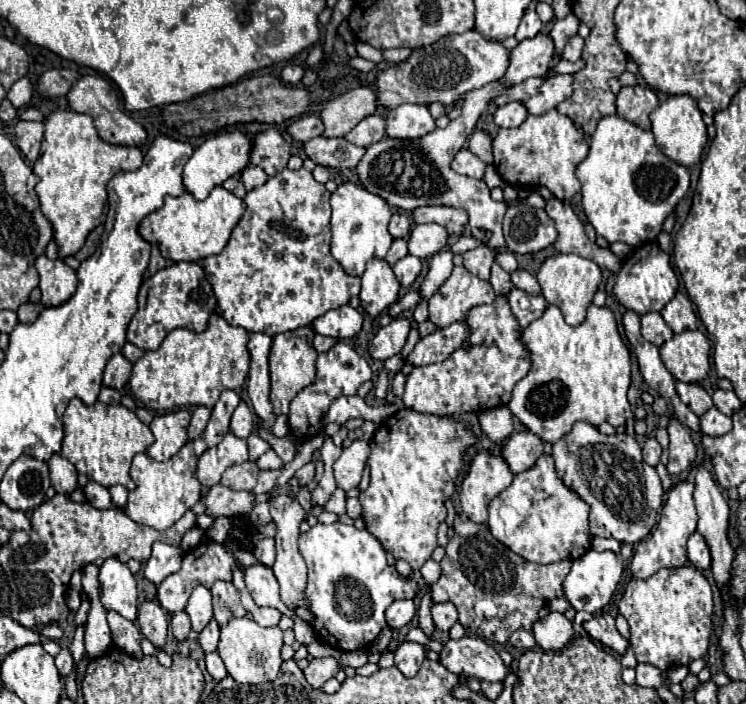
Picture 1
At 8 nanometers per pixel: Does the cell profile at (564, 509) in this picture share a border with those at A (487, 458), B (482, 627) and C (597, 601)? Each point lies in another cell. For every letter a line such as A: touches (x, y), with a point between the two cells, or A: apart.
A: touches (496, 496)
B: touches (519, 554)
C: touches (583, 554)

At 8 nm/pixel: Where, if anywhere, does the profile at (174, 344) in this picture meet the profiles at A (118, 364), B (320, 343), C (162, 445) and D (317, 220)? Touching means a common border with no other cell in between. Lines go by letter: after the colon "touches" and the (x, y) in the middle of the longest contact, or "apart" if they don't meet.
A: touches (130, 375)
B: apart
C: touches (169, 410)
D: touches (233, 324)

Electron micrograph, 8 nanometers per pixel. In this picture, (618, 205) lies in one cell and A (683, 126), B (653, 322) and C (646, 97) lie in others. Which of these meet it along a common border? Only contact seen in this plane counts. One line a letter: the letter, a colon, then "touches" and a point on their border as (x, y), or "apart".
A: touches (666, 154)
B: apart
C: touches (632, 122)

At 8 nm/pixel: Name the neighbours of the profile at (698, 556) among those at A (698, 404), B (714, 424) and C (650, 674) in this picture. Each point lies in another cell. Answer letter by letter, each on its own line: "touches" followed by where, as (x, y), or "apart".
A: apart
B: apart
C: apart

